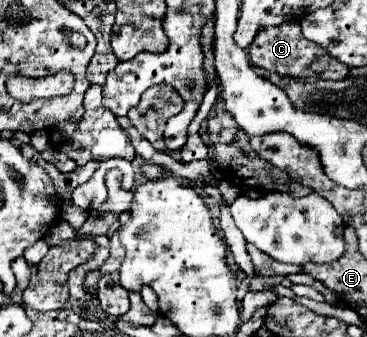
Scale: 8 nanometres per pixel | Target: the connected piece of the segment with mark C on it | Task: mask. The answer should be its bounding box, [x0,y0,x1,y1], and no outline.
[248,20,348,79]

